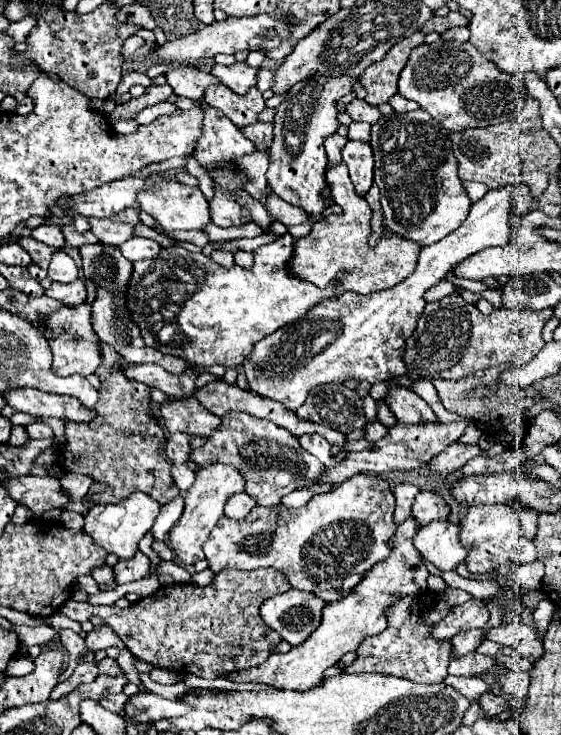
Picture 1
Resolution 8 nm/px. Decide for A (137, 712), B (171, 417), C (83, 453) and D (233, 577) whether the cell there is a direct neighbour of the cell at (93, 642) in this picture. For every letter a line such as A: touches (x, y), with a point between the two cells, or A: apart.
A: apart
B: apart
C: apart
D: touches (116, 634)

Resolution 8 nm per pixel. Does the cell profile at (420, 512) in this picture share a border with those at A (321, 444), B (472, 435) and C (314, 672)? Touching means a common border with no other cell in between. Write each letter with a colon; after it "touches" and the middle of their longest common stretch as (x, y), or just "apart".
A: apart
B: apart
C: touches (415, 520)

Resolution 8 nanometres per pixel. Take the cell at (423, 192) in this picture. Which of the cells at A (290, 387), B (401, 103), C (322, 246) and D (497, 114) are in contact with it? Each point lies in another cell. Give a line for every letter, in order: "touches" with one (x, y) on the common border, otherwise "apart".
A: touches (452, 230)
B: touches (406, 112)
C: touches (403, 236)
D: touches (435, 119)

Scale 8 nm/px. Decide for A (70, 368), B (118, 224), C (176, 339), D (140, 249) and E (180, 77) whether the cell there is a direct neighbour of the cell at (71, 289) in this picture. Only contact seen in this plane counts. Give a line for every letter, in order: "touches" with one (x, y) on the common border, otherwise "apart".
A: touches (75, 305)
B: apart
C: apart
D: apart
E: apart

